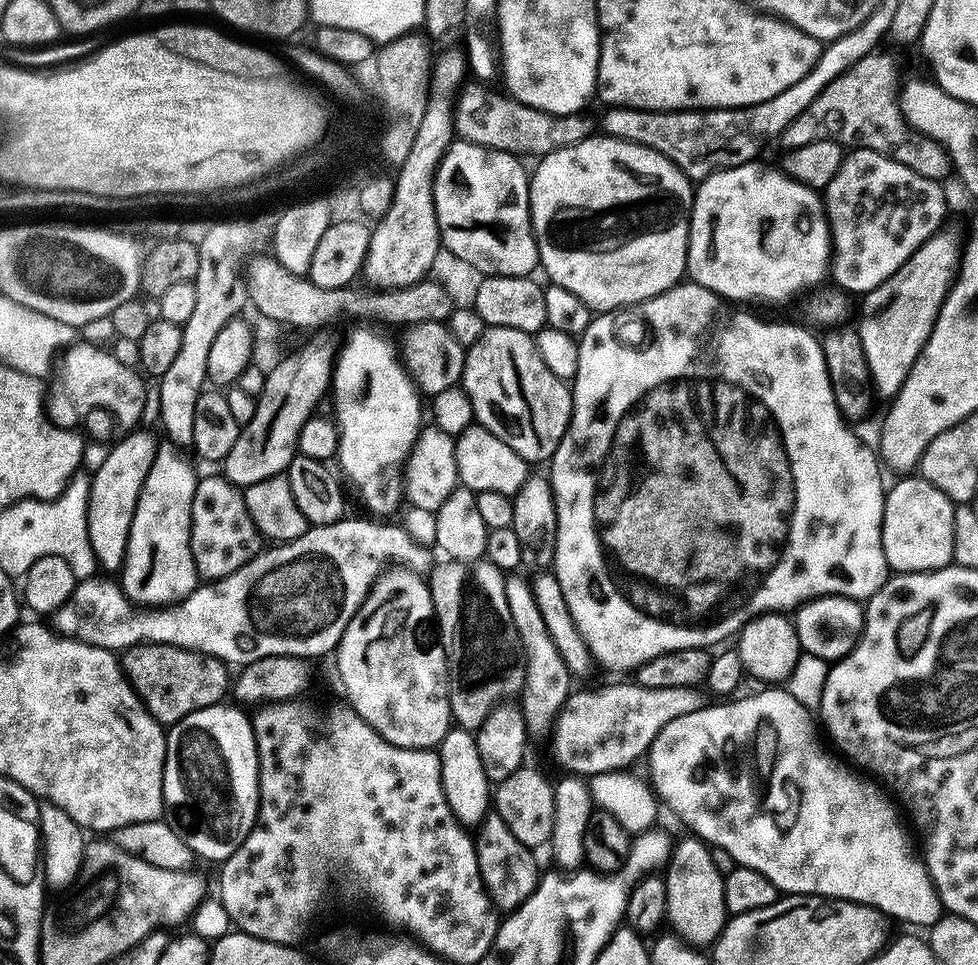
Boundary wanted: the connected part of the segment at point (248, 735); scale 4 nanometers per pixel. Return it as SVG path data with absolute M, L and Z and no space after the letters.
M223 703L215 704L212 708L198 710L186 718L182 718L176 724L171 725L166 732L166 758L164 759L166 820L200 860L216 860L215 862L228 860L230 854L234 854L234 850L238 850L238 846L242 846L242 842L246 842L246 838L252 833L252 828L256 824L256 815L260 809L260 759L256 756L256 738L252 733L251 719L247 715L244 717L239 712L239 710L241 711L239 707L236 707L237 709L224 707Z

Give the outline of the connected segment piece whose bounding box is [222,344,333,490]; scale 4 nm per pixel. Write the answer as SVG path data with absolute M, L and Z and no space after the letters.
M308 344L297 356L267 373L264 388L256 397L254 418L240 429L234 450L222 462L222 475L229 483L243 490L254 482L287 473L288 464L297 455L296 442L302 426L317 411L316 403L325 399L330 388L333 365L330 356L316 344Z

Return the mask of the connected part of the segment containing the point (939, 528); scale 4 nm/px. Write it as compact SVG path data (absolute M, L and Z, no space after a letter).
M912 474L909 480L900 480L887 489L884 498L884 521L882 522L882 546L888 559L889 569L901 572L935 572L953 563L954 514L956 508L942 490L935 488L929 480Z

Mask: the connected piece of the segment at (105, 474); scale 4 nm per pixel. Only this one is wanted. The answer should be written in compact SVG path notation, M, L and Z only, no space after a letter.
M132 430L125 440L120 440L109 447L106 462L91 473L88 489L88 537L90 546L96 555L96 563L101 569L119 573L124 567L124 556L128 553L130 526L134 522L134 514L138 506L140 491L144 485L146 474L154 460L158 447L148 432Z

